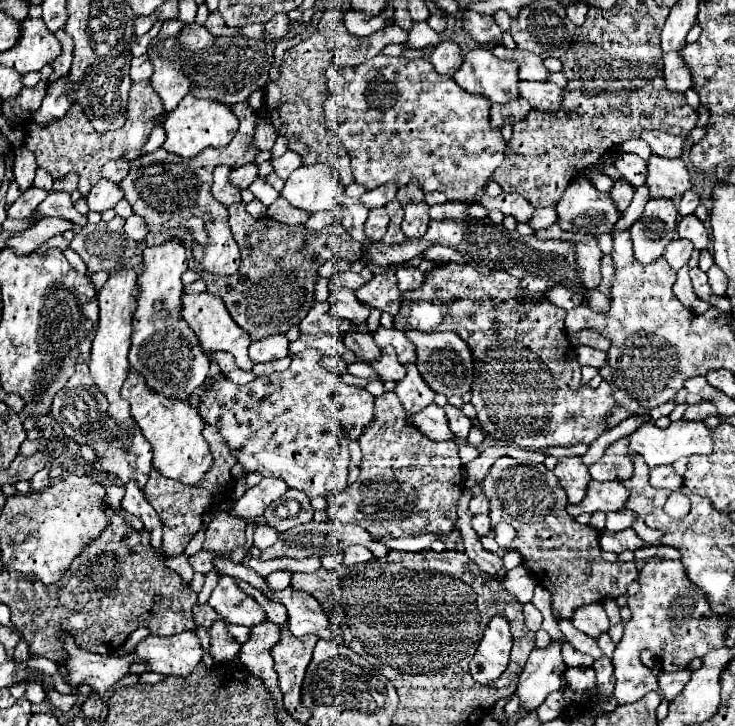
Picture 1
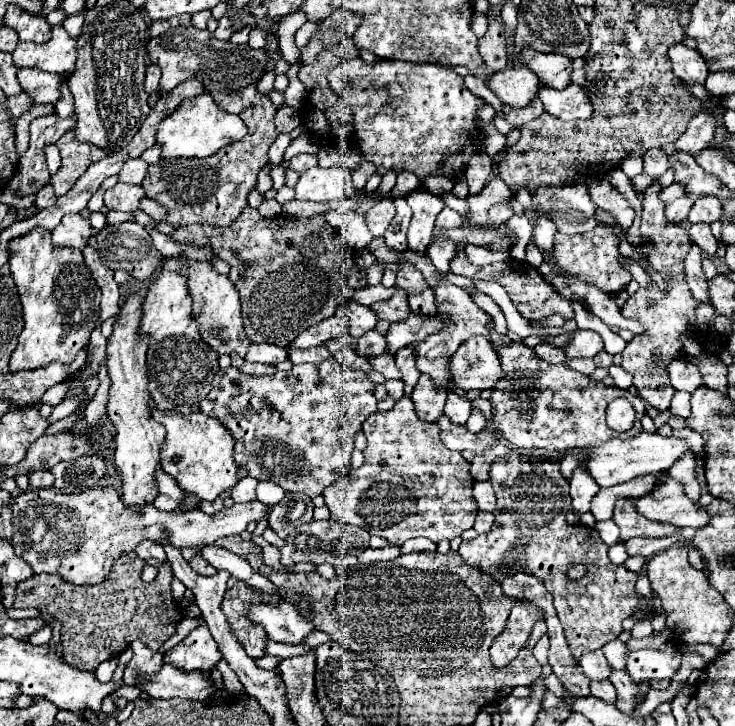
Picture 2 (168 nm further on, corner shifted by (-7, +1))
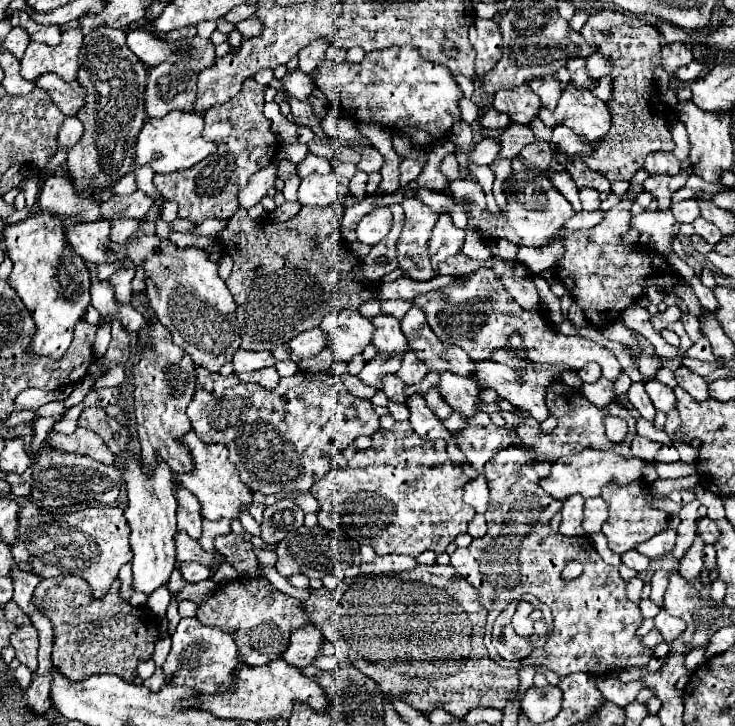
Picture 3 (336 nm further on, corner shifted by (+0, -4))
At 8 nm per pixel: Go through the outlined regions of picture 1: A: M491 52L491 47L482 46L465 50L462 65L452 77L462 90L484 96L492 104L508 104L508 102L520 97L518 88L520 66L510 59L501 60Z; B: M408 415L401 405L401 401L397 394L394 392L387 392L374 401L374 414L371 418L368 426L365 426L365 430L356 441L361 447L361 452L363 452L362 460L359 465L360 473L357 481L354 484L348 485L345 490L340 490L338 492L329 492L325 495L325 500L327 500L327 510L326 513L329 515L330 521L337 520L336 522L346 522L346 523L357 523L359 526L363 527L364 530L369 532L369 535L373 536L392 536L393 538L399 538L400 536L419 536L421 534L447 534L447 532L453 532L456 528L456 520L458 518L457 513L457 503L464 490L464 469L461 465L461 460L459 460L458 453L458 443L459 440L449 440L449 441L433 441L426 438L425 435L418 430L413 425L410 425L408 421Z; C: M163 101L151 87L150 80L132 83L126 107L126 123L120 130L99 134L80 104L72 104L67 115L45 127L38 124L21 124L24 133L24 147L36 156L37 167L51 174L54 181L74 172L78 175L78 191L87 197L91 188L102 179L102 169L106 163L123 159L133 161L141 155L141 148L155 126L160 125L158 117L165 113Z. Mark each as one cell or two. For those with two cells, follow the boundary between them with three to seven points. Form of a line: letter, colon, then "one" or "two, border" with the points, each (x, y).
A: one
B: one
C: one

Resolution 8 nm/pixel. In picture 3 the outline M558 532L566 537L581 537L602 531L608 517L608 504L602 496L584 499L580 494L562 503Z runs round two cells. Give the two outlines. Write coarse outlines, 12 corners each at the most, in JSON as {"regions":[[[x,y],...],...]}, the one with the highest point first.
{"regions":[[[580,494],[562,503],[558,532],[586,535],[582,528],[585,499]],[[601,495],[585,499],[582,528],[602,531],[608,504]]]}

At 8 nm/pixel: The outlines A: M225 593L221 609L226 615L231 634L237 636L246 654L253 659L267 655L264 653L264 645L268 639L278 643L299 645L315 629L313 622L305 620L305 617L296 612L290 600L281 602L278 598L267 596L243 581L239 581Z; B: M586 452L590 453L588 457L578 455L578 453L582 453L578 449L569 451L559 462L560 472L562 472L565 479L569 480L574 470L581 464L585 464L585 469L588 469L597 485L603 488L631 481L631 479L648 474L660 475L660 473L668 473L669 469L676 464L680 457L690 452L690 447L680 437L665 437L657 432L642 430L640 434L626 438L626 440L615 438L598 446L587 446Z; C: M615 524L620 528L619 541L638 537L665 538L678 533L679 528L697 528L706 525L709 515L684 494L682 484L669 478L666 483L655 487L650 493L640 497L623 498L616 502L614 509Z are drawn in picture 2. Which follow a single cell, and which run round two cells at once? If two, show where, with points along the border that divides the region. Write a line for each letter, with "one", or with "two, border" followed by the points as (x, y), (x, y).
A: two, border (280, 602), (257, 601), (245, 608), (247, 617), (258, 624), (269, 638)
B: one
C: two, border (626, 499), (641, 515), (650, 520), (671, 523), (678, 529)

